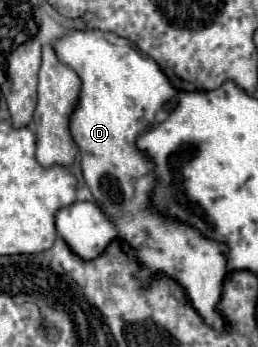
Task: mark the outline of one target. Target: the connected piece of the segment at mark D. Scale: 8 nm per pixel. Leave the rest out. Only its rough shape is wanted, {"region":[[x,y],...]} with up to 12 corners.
{"region":[[74,29],[70,133],[142,281],[176,279],[214,331],[226,247],[148,211],[134,145],[176,95],[126,37]]}

